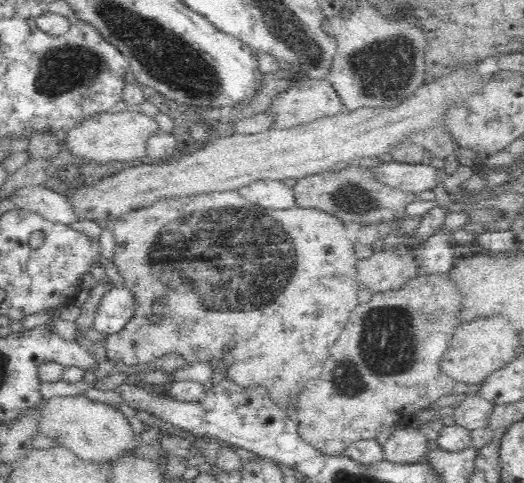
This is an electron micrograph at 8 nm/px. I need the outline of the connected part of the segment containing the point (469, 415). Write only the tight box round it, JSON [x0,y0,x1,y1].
[453,390,499,430]

